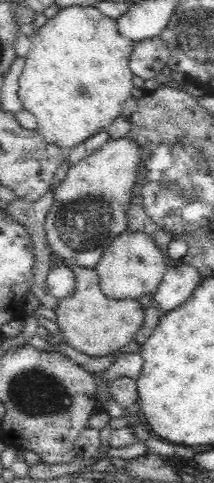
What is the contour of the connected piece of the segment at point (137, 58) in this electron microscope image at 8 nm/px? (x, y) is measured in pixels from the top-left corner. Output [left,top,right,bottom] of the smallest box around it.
[129,36,170,80]

